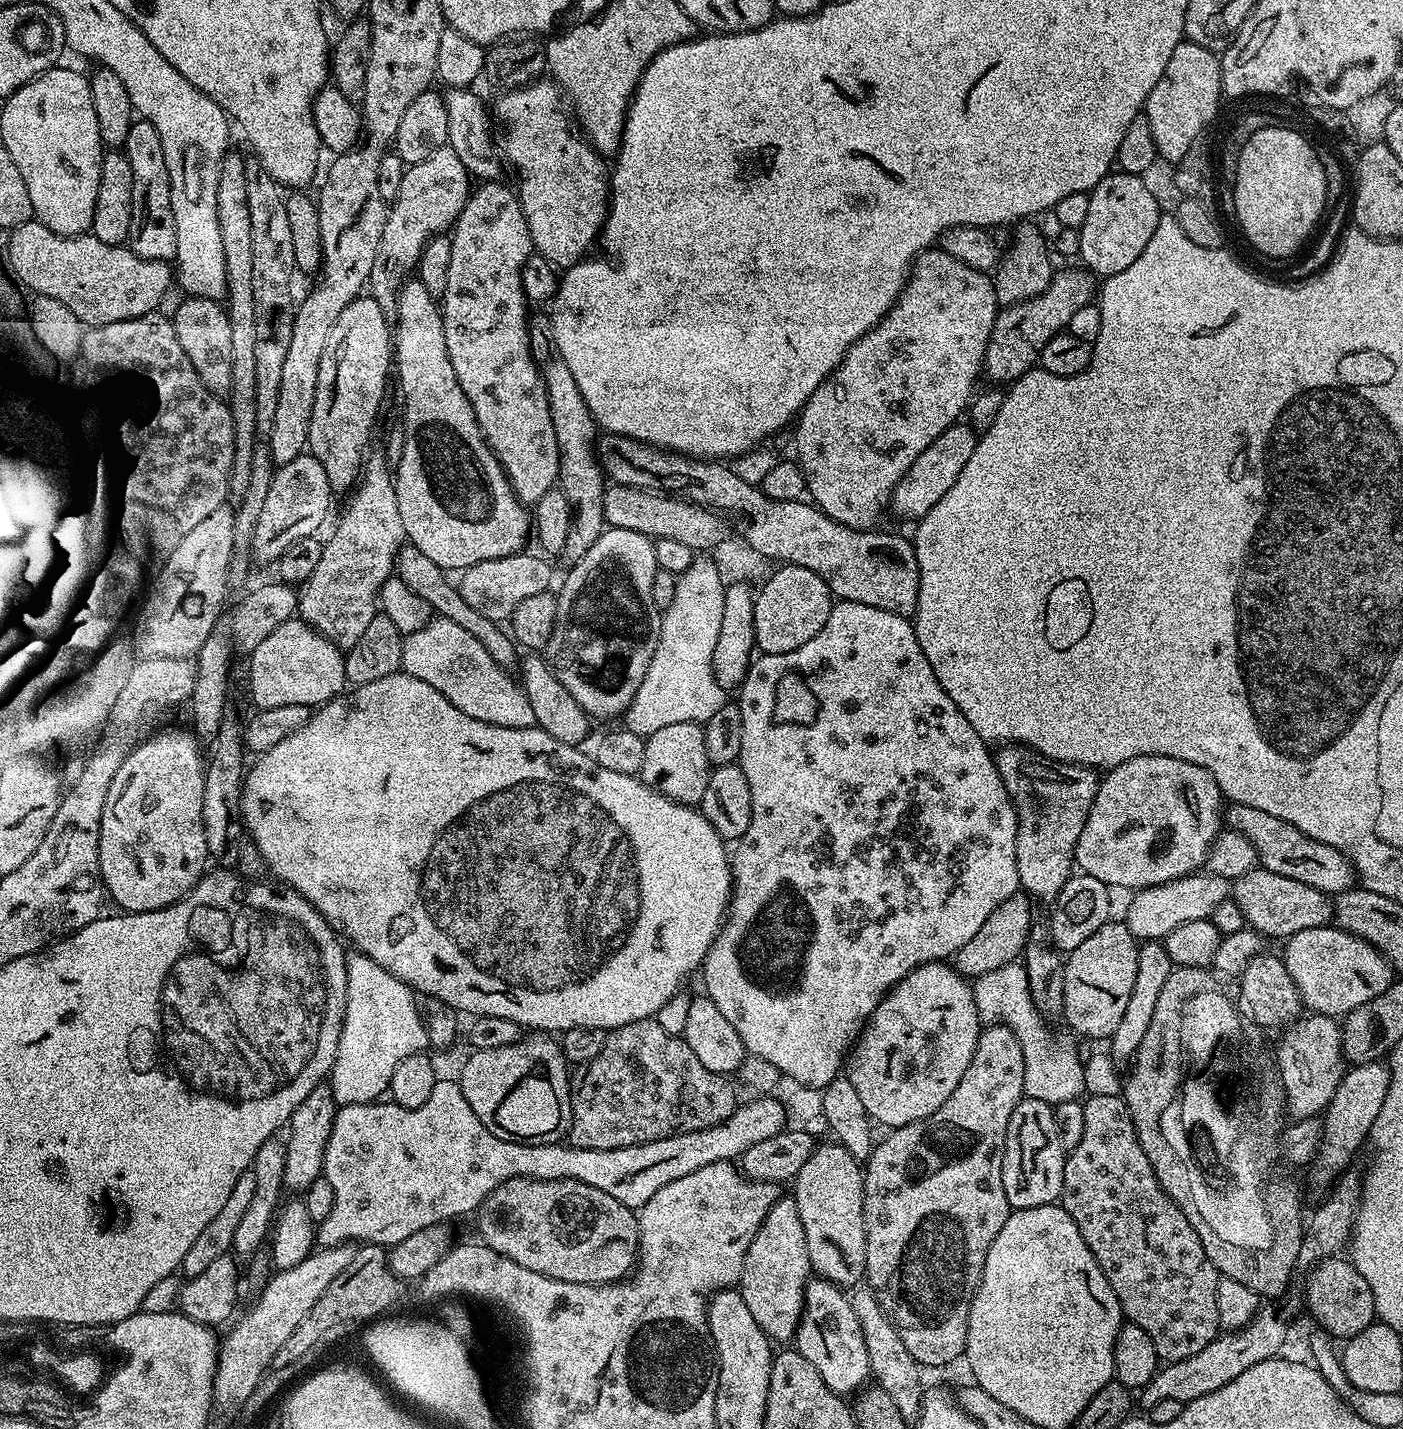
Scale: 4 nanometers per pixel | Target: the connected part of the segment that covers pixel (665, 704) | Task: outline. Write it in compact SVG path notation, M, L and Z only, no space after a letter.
M708 558L693 559L692 563L677 575L674 599L668 608L663 609L660 618L658 650L654 650L650 670L646 670L646 678L642 678L642 686L638 686L638 694L634 694L632 704L626 710L626 726L634 734L646 738L654 734L654 730L663 730L665 726L675 726L678 722L694 722L703 726L710 718L714 718L714 714L718 714L718 710L722 710L724 704L729 703L729 693L715 680L712 669L714 646L717 645L722 627L725 587L713 561Z

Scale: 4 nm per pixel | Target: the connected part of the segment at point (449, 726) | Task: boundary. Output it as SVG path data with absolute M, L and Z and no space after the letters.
M401 670L401 671L399 671L399 672L395 672L395 673L394 673L394 674L390 674L390 675L389 675L389 676L387 676L387 677L386 677L386 678L382 678L382 679L381 679L381 680L379 680L379 681L378 681L378 682L370 682L370 683L369 683L369 684L362 684L362 685L359 685L359 687L357 687L357 688L356 688L356 689L355 689L355 691L353 691L353 692L356 692L356 693L354 693L354 694L353 694L353 696L348 696L348 695L349 695L349 694L341 694L341 695L339 695L339 696L337 696L337 697L336 697L336 699L335 699L335 700L333 700L333 701L331 701L331 702L329 702L329 703L327 703L327 704L325 704L325 705L323 705L323 706L320 706L320 707L317 707L317 708L316 708L316 709L315 709L315 711L313 711L313 712L312 712L312 713L311 713L311 715L309 715L309 718L308 718L308 722L307 722L307 724L306 724L306 726L304 726L304 727L303 727L303 728L302 728L302 730L298 730L298 731L297 731L297 732L295 732L295 733L294 733L294 734L292 734L292 735L291 735L291 736L290 736L290 738L286 738L286 739L285 739L285 740L283 740L283 741L282 741L282 742L278 742L278 746L274 746L274 750L270 750L270 751L269 751L269 752L266 752L266 753L263 753L263 755L261 755L261 756L260 756L260 757L259 757L259 759L257 759L257 760L260 760L260 761L258 761L258 762L257 762L257 764L256 764L256 765L254 765L254 766L253 766L253 768L252 768L252 765L251 765L251 767L249 767L249 768L248 768L248 769L247 769L247 772L246 772L246 775L245 775L245 778L244 778L244 798L243 798L243 800L241 800L241 802L240 802L240 811L241 811L241 813L242 813L242 819L243 819L243 822L244 822L244 827L245 827L245 829L246 829L246 832L247 832L247 835L248 835L248 836L249 836L249 837L250 837L250 840L251 840L251 843L253 843L253 844L255 844L255 846L256 846L256 848L257 848L257 849L258 849L258 850L259 850L259 851L260 851L260 852L261 852L261 854L262 854L262 858L263 858L263 859L264 859L264 860L265 860L265 862L266 862L266 864L267 864L267 871L268 871L268 872L269 872L269 873L271 873L271 875L272 875L272 876L273 876L273 874L274 874L274 875L276 875L276 876L277 876L277 878L276 878L276 877L275 877L275 879L276 879L276 880L277 880L277 881L279 881L279 883L280 883L280 884L281 884L281 885L284 885L284 886L287 886L287 887L290 887L290 888L293 888L293 890L295 890L295 891L296 891L296 892L297 892L297 893L298 893L298 894L302 894L302 898L306 898L306 899L307 899L307 900L308 900L308 901L309 901L309 902L311 902L311 904L312 904L312 905L314 905L314 906L315 906L315 908L317 908L317 910L319 910L319 912L321 912L321 914L322 914L322 915L323 915L323 916L325 916L325 917L326 917L326 918L327 918L327 919L328 919L328 924L329 924L329 926L331 926L331 928L333 928L333 930L335 930L335 932L337 932L337 933L338 933L338 934L339 934L339 935L340 935L340 936L341 936L341 937L343 937L343 939L344 939L344 940L345 940L345 941L347 941L347 943L348 943L348 944L349 944L349 945L351 945L351 944L350 944L350 943L352 943L352 945L351 945L351 947L352 947L352 948L353 948L353 949L355 949L355 951L357 951L357 952L361 952L361 954L363 954L363 955L364 955L364 956L368 956L368 957L369 957L369 958L370 958L370 959L371 959L371 960L373 960L373 961L374 961L374 962L378 962L378 966L382 966L382 967L383 967L383 968L385 968L385 969L386 969L386 970L387 970L387 972L389 972L389 973L390 973L390 974L394 974L394 975L395 975L395 976L397 976L397 978L398 978L398 979L399 979L399 980L400 980L400 981L401 981L401 982L402 982L402 983L403 983L403 984L407 984L407 985L408 985L408 987L409 987L409 988L411 988L411 989L413 989L413 990L415 990L415 991L416 991L416 992L417 992L417 993L420 993L420 994L421 994L421 993L424 993L424 994L426 994L426 995L433 995L433 996L434 996L434 998L438 998L438 999L441 999L441 1000L442 1000L442 1002L446 1002L446 1004L447 1004L447 1005L448 1005L448 1006L452 1006L452 1007L453 1007L453 1008L454 1008L454 1009L456 1009L456 1011L457 1011L457 1012L458 1012L458 1013L460 1013L460 1014L465 1014L465 1012L469 1012L469 1014L470 1014L470 1015L469 1015L469 1017L472 1017L472 1018L475 1018L475 1017L477 1017L477 1016L493 1016L493 1017L494 1017L494 1018L510 1018L510 1022L514 1022L514 1023L515 1023L515 1024L519 1024L519 1025L520 1025L520 1027L521 1027L521 1029L524 1029L524 1030L531 1030L531 1031L532 1031L532 1032L533 1032L533 1033L536 1033L536 1034L563 1034L563 1032L565 1032L565 1031L566 1031L566 1030L574 1030L574 1029L575 1029L575 1028L603 1028L603 1029L605 1029L605 1030L611 1030L611 1029L613 1029L613 1028L621 1028L621 1027L622 1027L622 1026L626 1026L626 1025L627 1025L627 1024L629 1024L629 1023L630 1023L630 1022L634 1022L634 1021L635 1021L635 1020L650 1020L650 1019L653 1019L653 1017L655 1017L655 1014L656 1014L656 1012L657 1012L657 1011L658 1011L658 1010L662 1010L662 1006L666 1006L666 1002L670 1002L670 998L674 998L674 997L675 997L675 996L676 996L676 994L677 994L677 992L679 992L679 991L681 991L681 989L683 989L683 988L684 988L684 987L685 987L685 985L684 985L684 979L686 979L686 978L687 978L687 976L688 976L688 975L690 975L690 974L691 974L691 972L696 972L696 973L699 973L699 972L700 972L700 971L701 971L701 968L702 968L702 965L703 965L703 963L704 963L704 960L705 960L705 959L706 959L706 958L707 958L707 957L708 957L708 951L709 951L709 950L710 950L710 946L711 946L711 945L712 945L712 944L713 944L713 943L714 943L714 941L715 941L715 940L716 940L716 936L717 936L717 934L718 934L718 933L720 933L720 930L721 930L721 927L722 927L722 925L723 925L723 923L724 923L724 918L725 918L725 915L726 915L726 913L727 913L727 910L728 910L728 902L729 902L729 900L731 900L731 899L732 899L732 865L731 865L731 863L730 863L730 852L729 852L729 849L727 849L727 850L726 850L726 849L724 849L724 848L727 848L727 847L726 847L726 841L724 841L724 839L723 839L723 838L721 838L721 837L720 837L720 835L718 835L718 833L716 833L716 831L715 831L715 830L714 830L714 826L710 826L710 822L709 822L709 821L708 821L708 820L707 820L707 819L706 819L706 817L705 817L705 816L704 816L704 813L703 813L703 812L701 812L701 811L699 811L699 810L697 810L697 809L696 809L696 808L695 808L695 807L692 807L692 806L689 806L689 805L686 805L686 804L679 804L679 803L678 803L678 802L674 802L674 801L673 801L673 800L671 800L671 799L670 799L670 798L666 798L666 797L665 797L665 796L663 796L663 795L662 795L662 794L658 794L658 793L657 793L657 792L655 792L655 791L654 791L654 790L653 790L653 788L651 788L651 787L650 787L650 786L646 786L646 785L645 785L645 784L644 784L644 783L642 783L642 781L641 781L641 780L639 780L639 779L638 779L638 778L637 778L637 777L636 777L636 776L631 776L631 775L630 775L630 774L618 774L618 773L617 773L617 772L616 772L616 771L614 771L614 770L606 770L606 768L605 768L605 767L604 767L604 766L598 766L598 762L597 762L597 761L596 761L596 760L594 760L594 759L592 759L592 757L591 757L591 755L589 755L589 753L588 753L588 752L587 752L587 751L585 751L585 752L580 752L580 751L584 751L584 750L581 750L581 749L580 749L580 748L579 748L579 747L576 747L576 746L573 746L573 745L571 745L571 744L563 744L563 743L562 743L562 742L558 742L558 738L550 738L550 734L546 734L546 730L542 730L542 729L541 729L541 728L537 728L537 727L535 727L535 726L533 726L533 727L530 727L530 728L507 728L507 727L506 727L506 726L494 726L494 725L493 725L493 724L491 724L491 723L490 723L490 722L478 722L478 718L470 718L470 714L462 714L462 710L458 710L458 706L454 706L454 702L450 702L450 698L446 698L446 697L445 697L445 696L444 696L444 695L443 695L443 694L442 694L442 693L441 693L441 692L439 692L439 691L438 691L438 690L434 690L434 686L430 686L430 682L422 682L422 678L414 678L414 677L413 677L413 676L412 676L412 675L410 675L410 674L409 674L409 672L405 672L405 671L403 671L403 670Z

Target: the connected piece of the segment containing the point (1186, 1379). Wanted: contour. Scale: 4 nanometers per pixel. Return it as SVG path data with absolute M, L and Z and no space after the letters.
M1267 1306L1261 1307L1252 1317L1252 1321L1243 1328L1217 1335L1216 1339L1190 1358L1165 1363L1139 1393L1139 1403L1141 1400L1144 1406L1151 1406L1158 1402L1176 1400L1183 1406L1194 1398L1202 1398L1202 1394L1220 1390L1222 1386L1226 1386L1226 1382L1234 1382L1238 1374L1250 1370L1250 1366L1258 1366L1258 1362L1273 1359L1287 1336L1288 1324L1284 1321L1283 1314Z

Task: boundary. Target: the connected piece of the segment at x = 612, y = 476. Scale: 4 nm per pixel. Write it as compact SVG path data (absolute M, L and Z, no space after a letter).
M601 435L598 440L598 459L605 477L613 484L634 486L647 492L659 492L689 500L692 504L710 508L725 517L737 516L740 519L738 532L746 543L771 562L779 562L781 565L793 564L802 566L806 570L814 570L818 578L826 582L828 591L837 601L862 602L862 606L878 606L878 610L890 610L890 614L899 616L911 617L915 613L920 571L916 549L909 537L907 540L906 537L895 536L892 532L844 528L825 512L803 499L794 501L770 499L757 485L742 482L742 478L738 478L738 474L727 463L694 460L690 456L681 456L679 452L670 452L655 448L652 444L643 444L640 440L629 436Z

